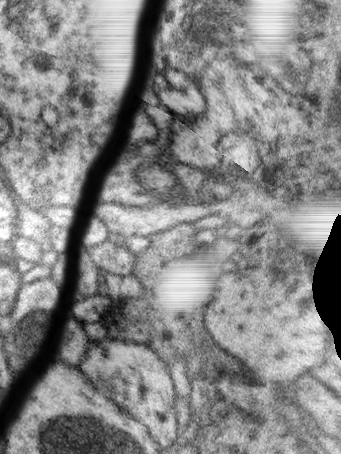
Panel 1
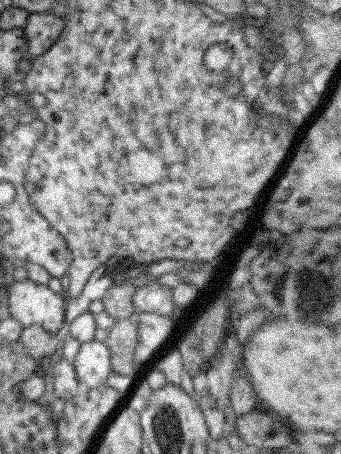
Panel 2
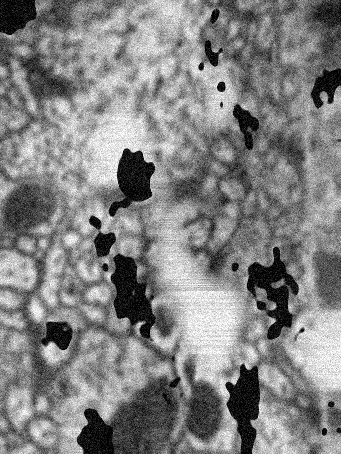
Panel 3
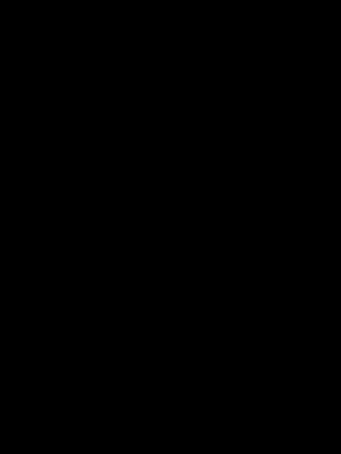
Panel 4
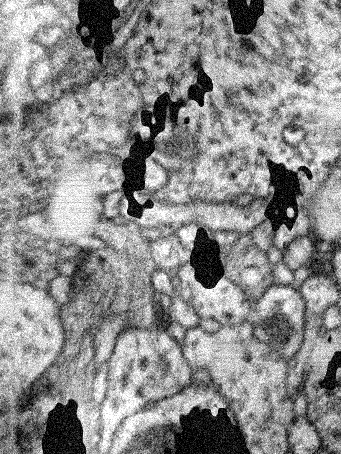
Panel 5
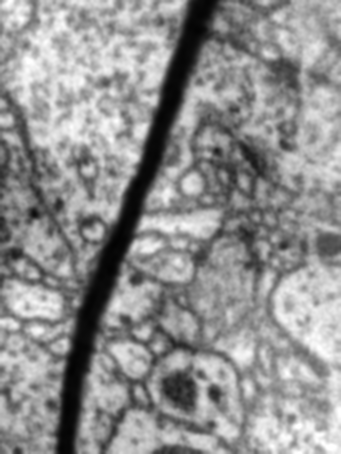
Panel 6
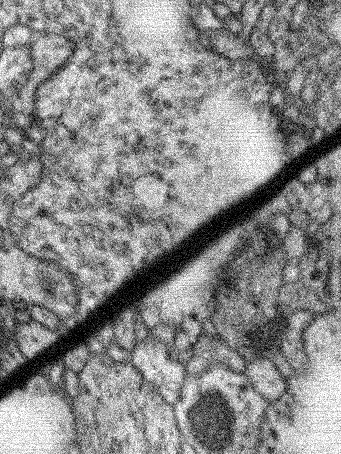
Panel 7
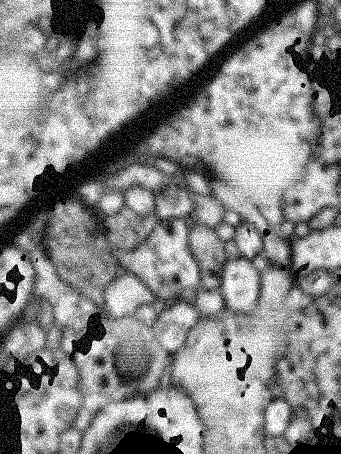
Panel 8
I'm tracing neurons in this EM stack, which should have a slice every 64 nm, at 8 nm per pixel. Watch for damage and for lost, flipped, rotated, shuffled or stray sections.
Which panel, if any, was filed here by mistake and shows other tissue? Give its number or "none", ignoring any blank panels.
none

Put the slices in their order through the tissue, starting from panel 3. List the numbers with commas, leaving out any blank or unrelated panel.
3, 7, 2, 8, 6, 5, 1

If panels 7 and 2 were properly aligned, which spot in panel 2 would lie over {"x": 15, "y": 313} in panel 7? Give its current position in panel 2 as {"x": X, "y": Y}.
{"x": 18, "y": 271}

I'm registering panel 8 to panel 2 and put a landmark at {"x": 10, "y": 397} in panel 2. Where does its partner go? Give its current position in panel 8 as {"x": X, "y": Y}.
{"x": 320, "y": 310}

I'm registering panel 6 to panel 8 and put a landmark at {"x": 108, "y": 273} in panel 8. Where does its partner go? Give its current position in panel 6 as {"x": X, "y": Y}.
{"x": 200, "y": 303}

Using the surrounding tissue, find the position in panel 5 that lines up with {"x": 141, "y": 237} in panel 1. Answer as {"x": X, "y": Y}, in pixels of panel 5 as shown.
{"x": 151, "y": 230}

